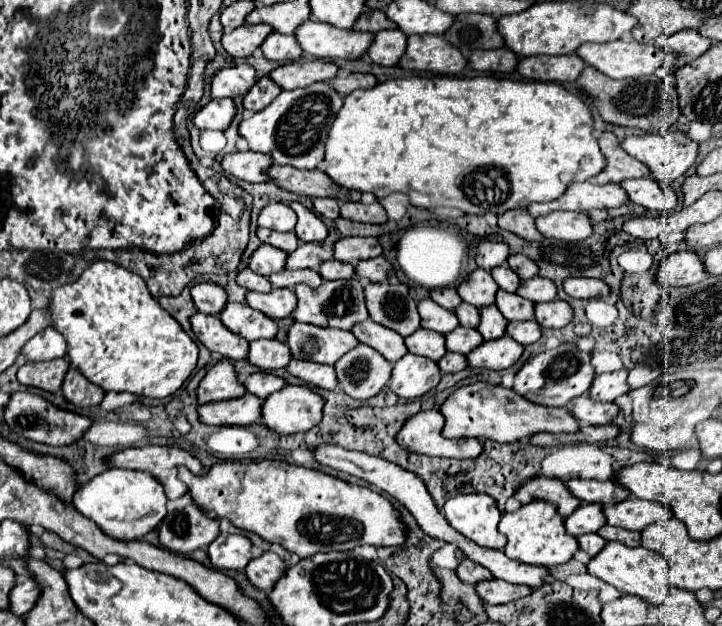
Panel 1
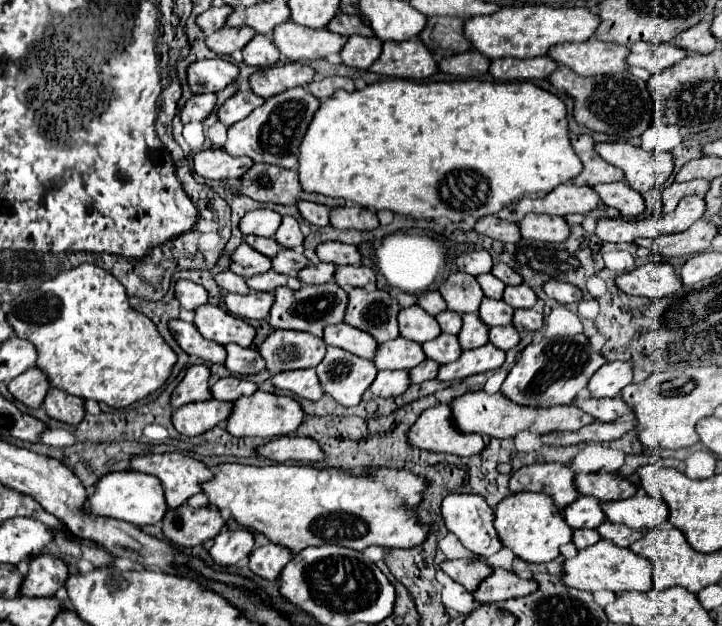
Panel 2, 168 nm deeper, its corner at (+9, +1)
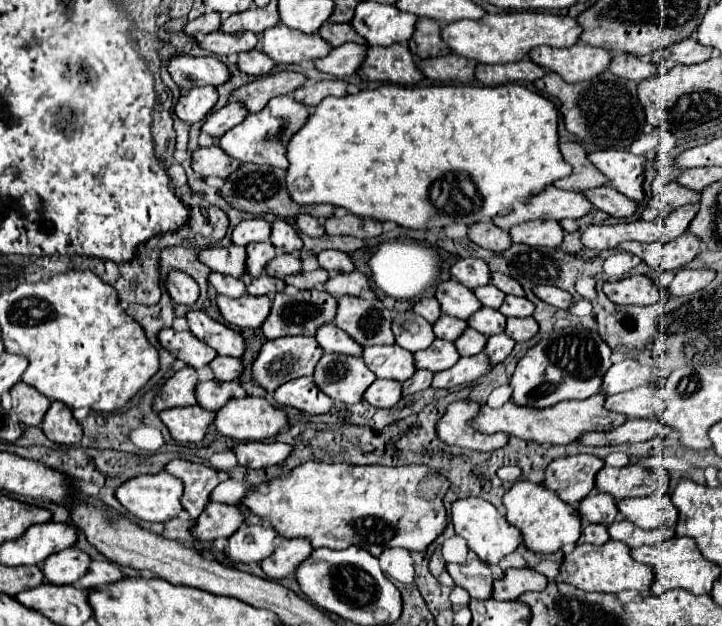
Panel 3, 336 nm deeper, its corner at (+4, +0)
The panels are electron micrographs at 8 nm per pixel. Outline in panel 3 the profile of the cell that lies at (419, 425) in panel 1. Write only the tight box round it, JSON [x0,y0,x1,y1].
[437,401,507,451]

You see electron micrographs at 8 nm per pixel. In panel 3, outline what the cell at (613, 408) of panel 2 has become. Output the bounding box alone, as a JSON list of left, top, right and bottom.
[605,387,663,417]

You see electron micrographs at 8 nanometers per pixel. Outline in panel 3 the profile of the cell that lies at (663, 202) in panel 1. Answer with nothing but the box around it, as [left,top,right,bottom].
[583,187,637,217]

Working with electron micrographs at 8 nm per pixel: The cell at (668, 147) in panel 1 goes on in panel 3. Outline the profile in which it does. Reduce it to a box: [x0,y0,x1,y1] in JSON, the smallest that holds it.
[589,151,645,201]

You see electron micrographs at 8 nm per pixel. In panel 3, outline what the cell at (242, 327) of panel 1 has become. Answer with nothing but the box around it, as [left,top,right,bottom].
[185,311,245,357]

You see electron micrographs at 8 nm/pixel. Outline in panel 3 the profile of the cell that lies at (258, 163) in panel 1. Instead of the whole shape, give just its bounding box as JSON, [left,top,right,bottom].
[191,147,239,179]

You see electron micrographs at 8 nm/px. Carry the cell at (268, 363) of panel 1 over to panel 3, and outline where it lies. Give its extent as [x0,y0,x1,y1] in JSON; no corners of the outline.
[209,357,243,381]

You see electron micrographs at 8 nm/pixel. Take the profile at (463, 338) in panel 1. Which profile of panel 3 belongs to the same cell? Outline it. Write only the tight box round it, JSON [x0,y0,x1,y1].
[415,339,459,371]

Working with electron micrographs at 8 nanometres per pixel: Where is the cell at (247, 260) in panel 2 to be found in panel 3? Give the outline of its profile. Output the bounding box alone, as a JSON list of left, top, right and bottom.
[197,245,245,277]

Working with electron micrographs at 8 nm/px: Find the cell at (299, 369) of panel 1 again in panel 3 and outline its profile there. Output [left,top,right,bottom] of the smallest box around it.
[273,377,333,415]

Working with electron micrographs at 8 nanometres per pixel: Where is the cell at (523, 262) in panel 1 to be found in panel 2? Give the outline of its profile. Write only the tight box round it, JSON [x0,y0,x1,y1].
[492,262,522,284]

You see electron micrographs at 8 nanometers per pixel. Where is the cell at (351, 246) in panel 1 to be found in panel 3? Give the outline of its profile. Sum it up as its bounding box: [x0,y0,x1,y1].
[317,251,355,273]

